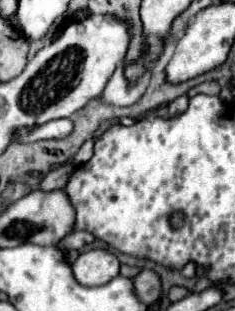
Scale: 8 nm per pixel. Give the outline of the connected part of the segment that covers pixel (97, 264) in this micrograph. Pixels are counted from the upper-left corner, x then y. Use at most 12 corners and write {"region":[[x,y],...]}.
{"region":[[89,249],[71,269],[81,285],[105,285],[119,275],[119,259]]}

